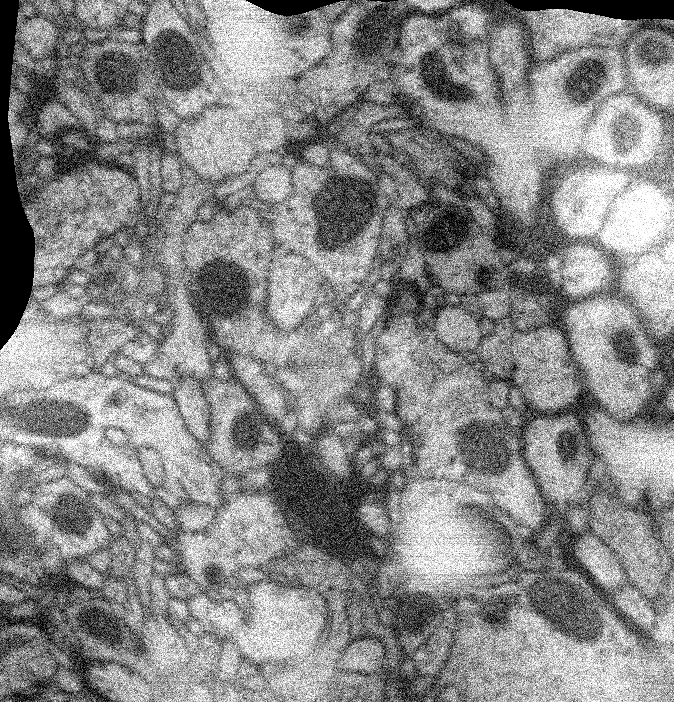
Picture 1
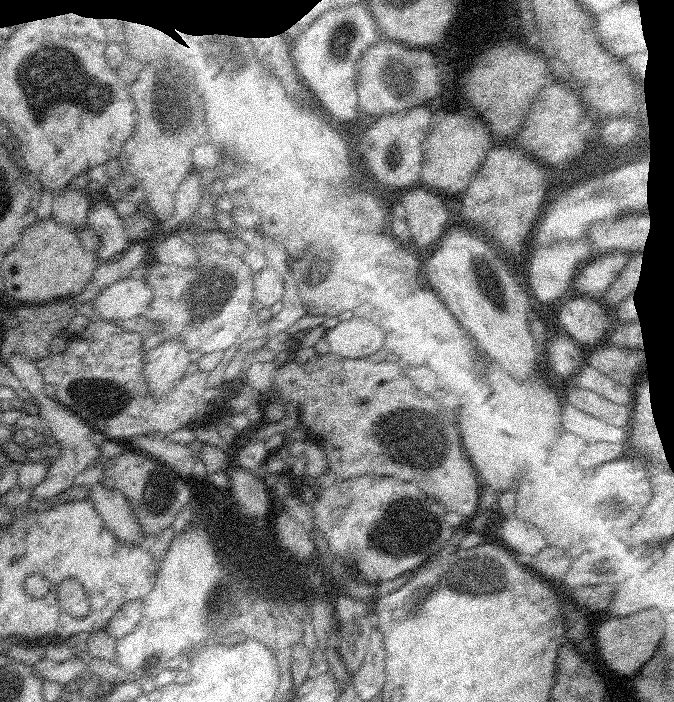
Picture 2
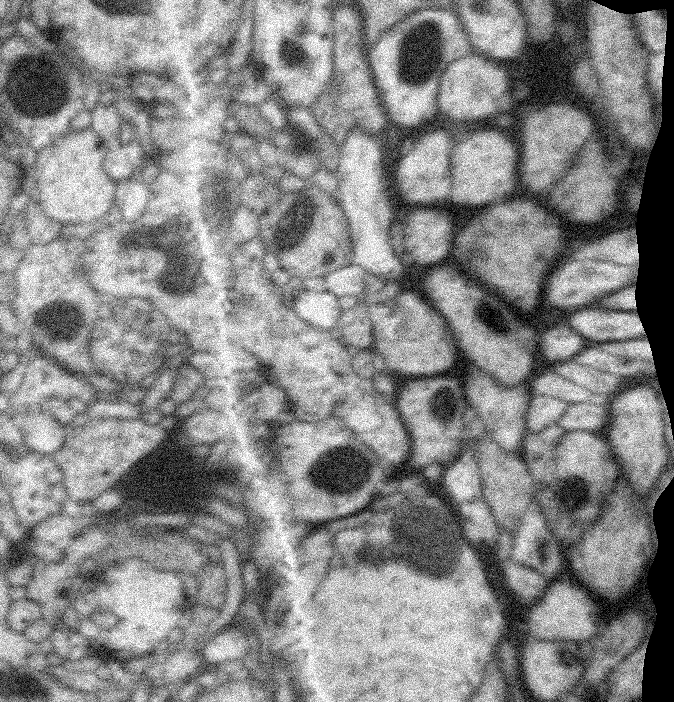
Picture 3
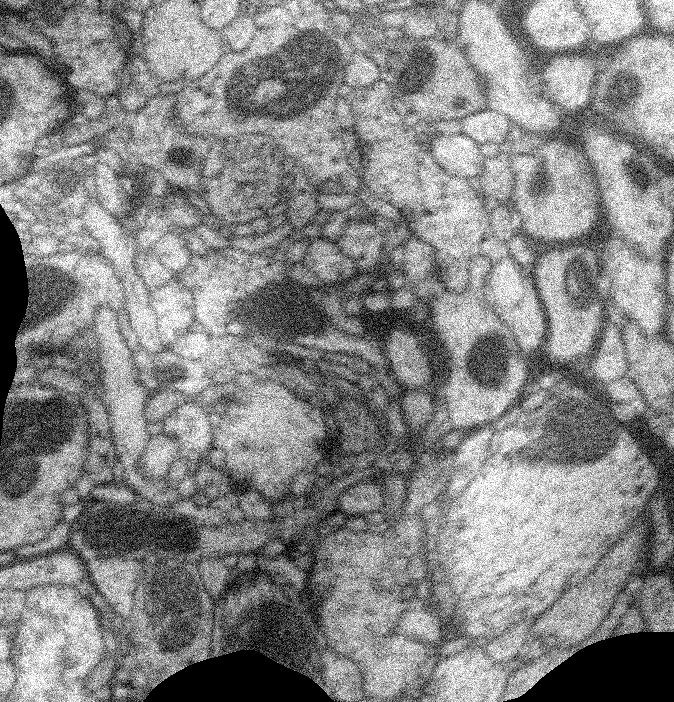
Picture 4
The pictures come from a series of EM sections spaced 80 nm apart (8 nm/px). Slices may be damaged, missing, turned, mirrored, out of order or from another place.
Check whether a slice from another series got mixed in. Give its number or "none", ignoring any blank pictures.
none

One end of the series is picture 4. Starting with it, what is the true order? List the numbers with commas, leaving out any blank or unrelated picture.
4, 3, 1, 2

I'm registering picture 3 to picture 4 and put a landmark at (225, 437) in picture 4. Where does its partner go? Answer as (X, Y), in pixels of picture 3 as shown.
(85, 610)

